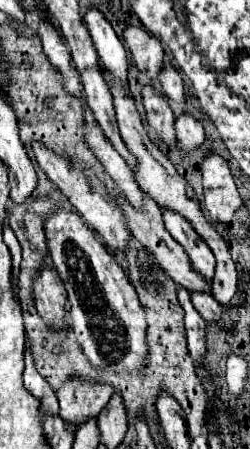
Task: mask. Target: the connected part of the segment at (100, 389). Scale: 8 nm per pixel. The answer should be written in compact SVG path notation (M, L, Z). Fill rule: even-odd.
M71 376L71 378L59 388L59 392L57 392L59 406L61 406L59 414L61 414L61 418L63 418L71 428L75 428L75 426L83 424L89 416L97 416L97 414L103 410L103 406L109 402L111 396L113 396L113 386L111 386L111 384L89 382L89 380L85 380L85 378L81 378L81 376Z

